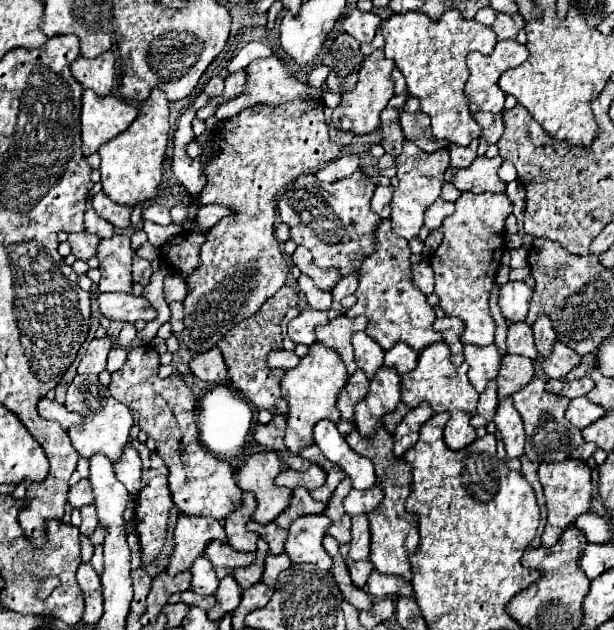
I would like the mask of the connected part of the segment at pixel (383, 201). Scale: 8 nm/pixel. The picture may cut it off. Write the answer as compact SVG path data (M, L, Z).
M376 186L376 192L372 196L372 210L380 216L380 218L388 218L390 216L390 198L392 198L394 188L392 186Z

